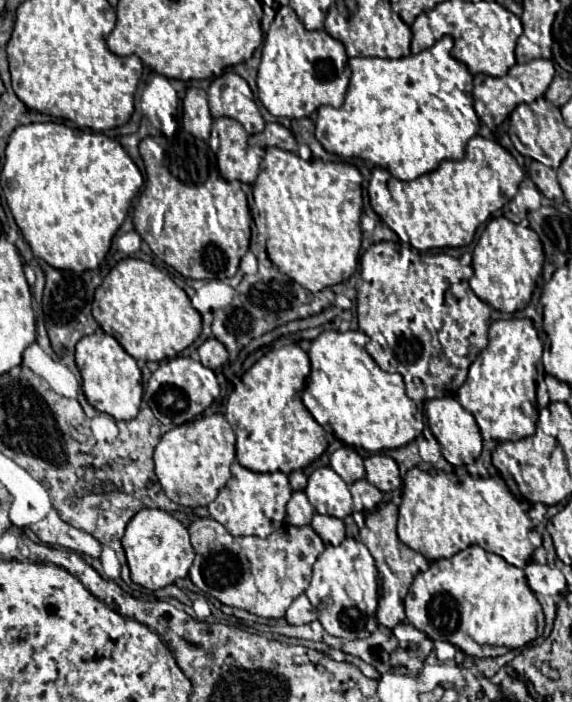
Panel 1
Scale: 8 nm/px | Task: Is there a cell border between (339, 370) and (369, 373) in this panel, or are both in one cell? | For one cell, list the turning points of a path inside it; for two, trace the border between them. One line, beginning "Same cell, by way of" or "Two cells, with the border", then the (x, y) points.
Same cell, by way of (346, 375), (361, 378)

